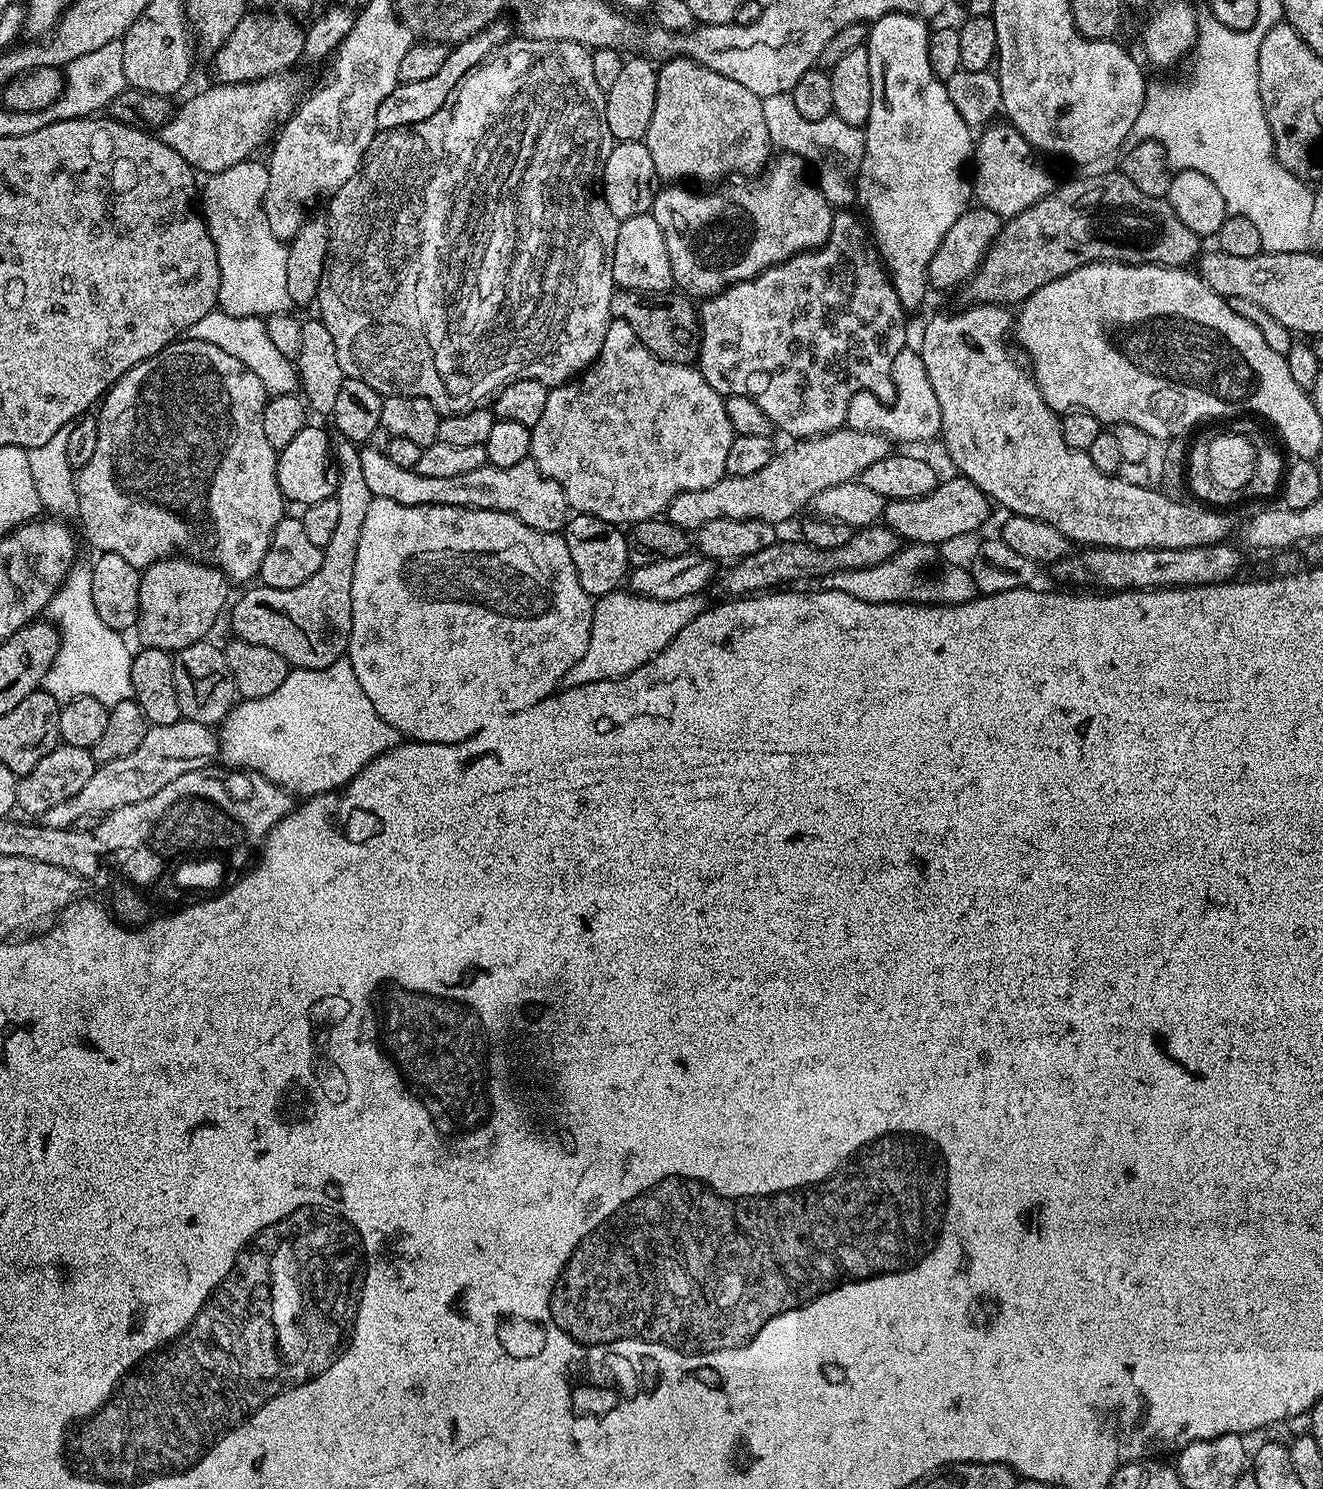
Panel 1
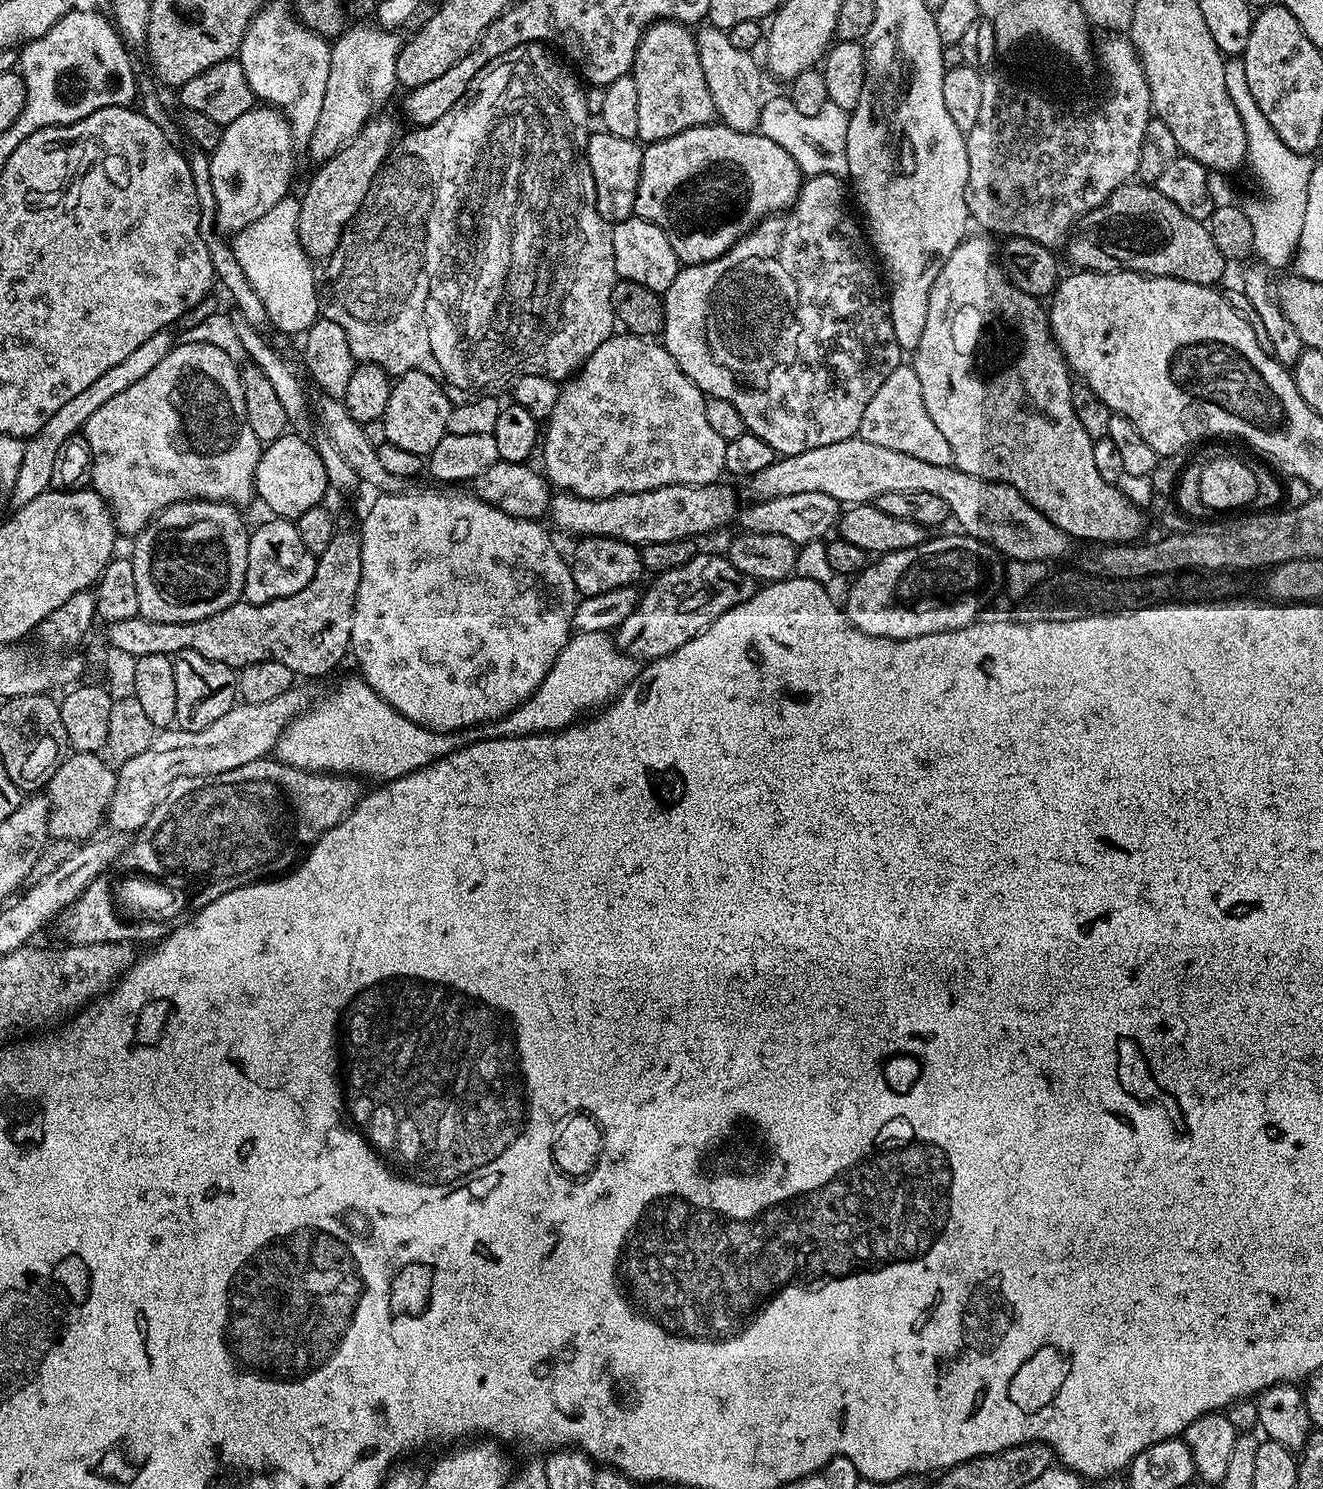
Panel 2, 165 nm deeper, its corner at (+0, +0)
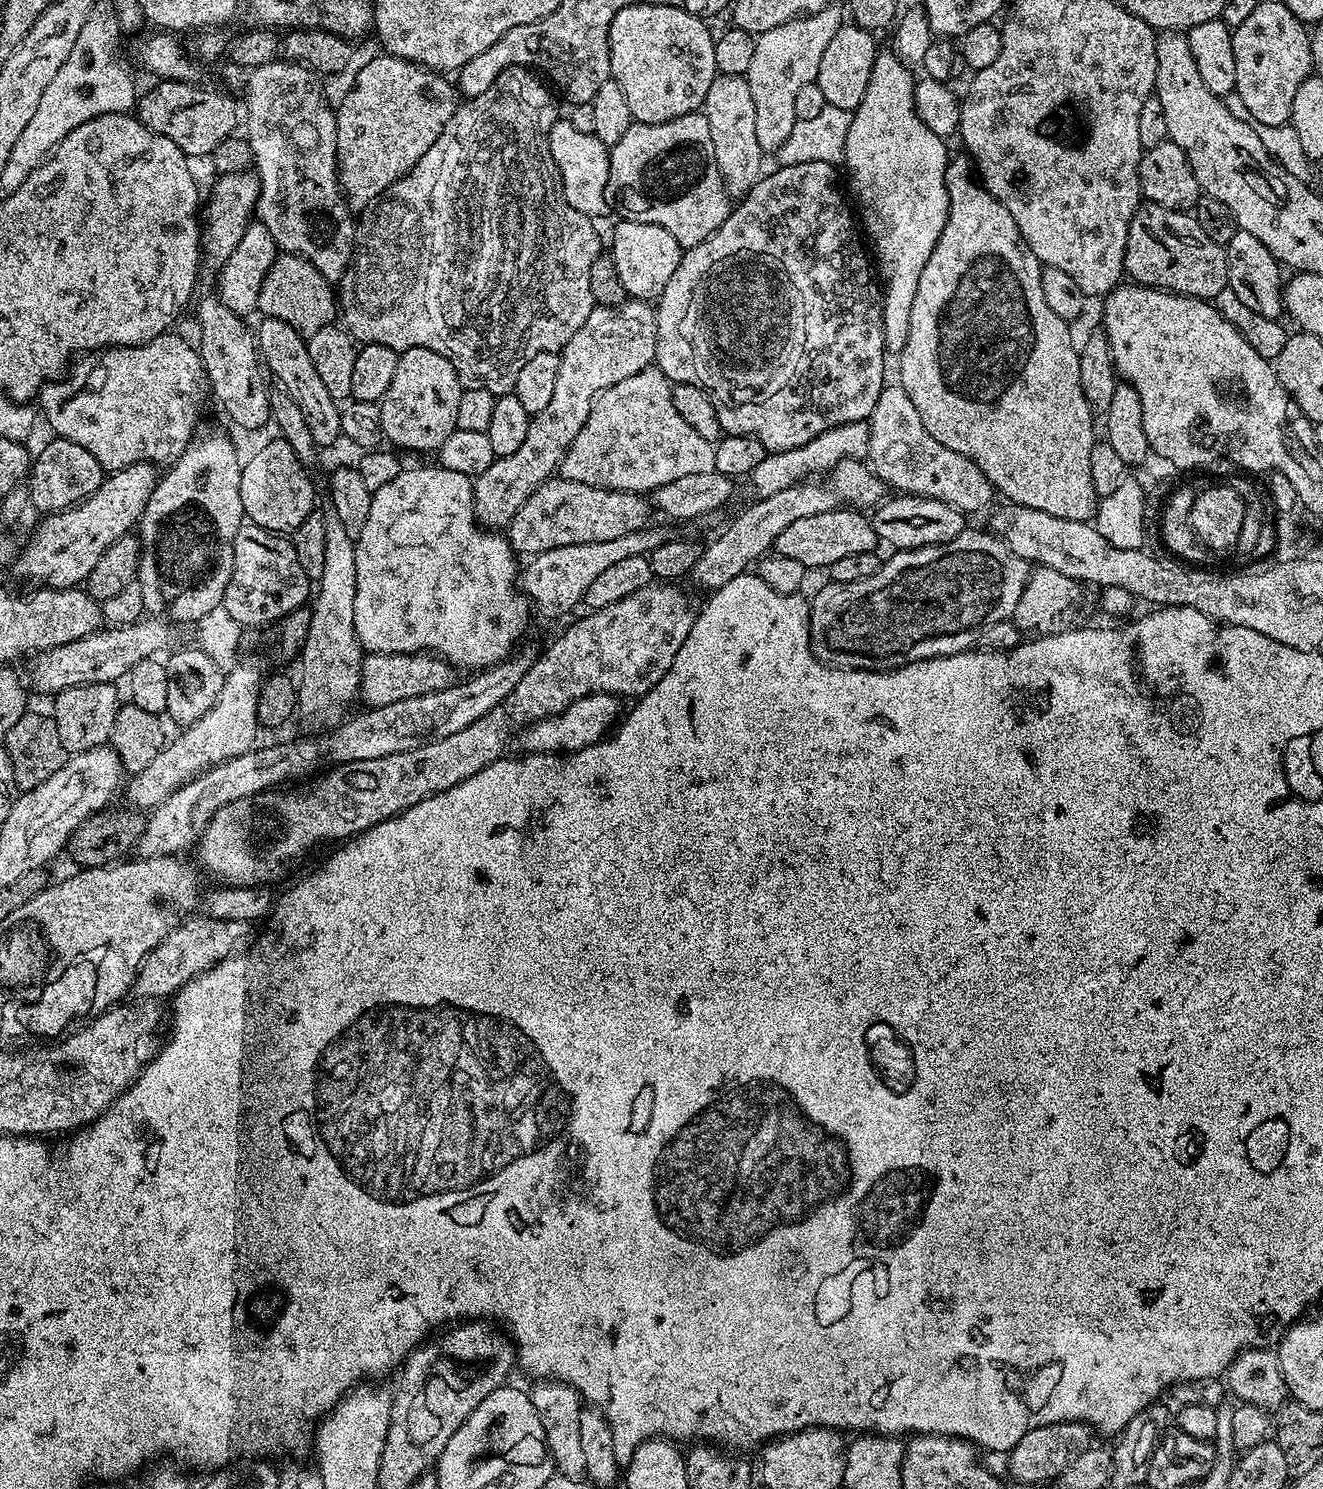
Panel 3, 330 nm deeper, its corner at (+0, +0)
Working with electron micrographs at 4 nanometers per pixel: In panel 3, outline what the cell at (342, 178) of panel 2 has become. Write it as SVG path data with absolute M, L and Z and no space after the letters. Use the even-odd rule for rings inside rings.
M379 54L360 68L352 89L344 96L336 113L336 171L340 177L340 189L349 201L377 200L396 180L408 175L418 158L438 142L438 134L446 130L446 122L456 113L458 88L447 75L411 64L397 56Z

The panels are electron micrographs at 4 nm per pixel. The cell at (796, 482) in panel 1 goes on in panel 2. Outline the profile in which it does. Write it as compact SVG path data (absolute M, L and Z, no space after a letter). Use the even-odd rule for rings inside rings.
M724 482L715 484L671 484L645 492L627 492L621 496L611 496L601 500L587 500L581 496L574 496L570 492L557 491L548 501L547 519L552 519L553 529L561 528L575 538L585 536L601 536L614 538L627 544L643 546L654 542L674 542L689 538L701 538L707 532L720 528L737 519L738 505L736 506L736 492L727 488Z

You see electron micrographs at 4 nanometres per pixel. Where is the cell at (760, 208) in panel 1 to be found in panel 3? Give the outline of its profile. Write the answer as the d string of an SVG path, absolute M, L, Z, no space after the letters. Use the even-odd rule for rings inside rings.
M703 111L691 112L682 118L674 118L670 122L661 124L633 122L630 130L626 130L626 134L622 134L622 138L618 138L618 142L611 145L608 157L610 158L608 186L621 217L626 214L626 208L621 208L624 205L624 188L628 188L628 190L632 188L636 194L642 194L648 200L654 198L654 202L664 202L662 198L674 198L674 200L680 198L682 200L694 188L694 226L668 228L668 224L662 225L660 222L662 230L674 234L674 238L678 238L681 249L685 250L698 246L704 239L710 238L710 234L714 234L718 230L718 226L722 226L722 222L726 222L730 211L730 197L724 186L724 180L720 176L718 162L714 158L714 142L710 138L710 122L706 122Z

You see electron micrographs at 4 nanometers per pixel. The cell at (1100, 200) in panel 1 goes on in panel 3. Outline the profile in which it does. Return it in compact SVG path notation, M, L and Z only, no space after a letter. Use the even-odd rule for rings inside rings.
M1149 202L1141 203L1137 208L1135 214L1132 216L1132 221L1128 227L1128 241L1124 247L1124 271L1135 283L1146 288L1163 288L1170 292L1176 292L1179 296L1193 296L1199 300L1207 300L1212 302L1219 294L1219 291L1228 287L1227 278L1227 258L1225 256L1225 249L1218 242L1206 234L1200 225L1195 215L1189 214L1187 211L1176 211L1174 209L1167 209L1166 206L1160 206Z

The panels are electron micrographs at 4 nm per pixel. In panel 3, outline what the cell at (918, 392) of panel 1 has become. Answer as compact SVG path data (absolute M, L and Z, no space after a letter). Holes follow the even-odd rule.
M898 382L885 383L867 422L870 426L867 459L885 485L896 488L900 494L929 496L953 504L965 514L993 507L994 489L982 470L970 458L950 450L930 435L930 430L922 426L922 418L918 418L918 410L914 410L914 402L910 402L910 394Z

